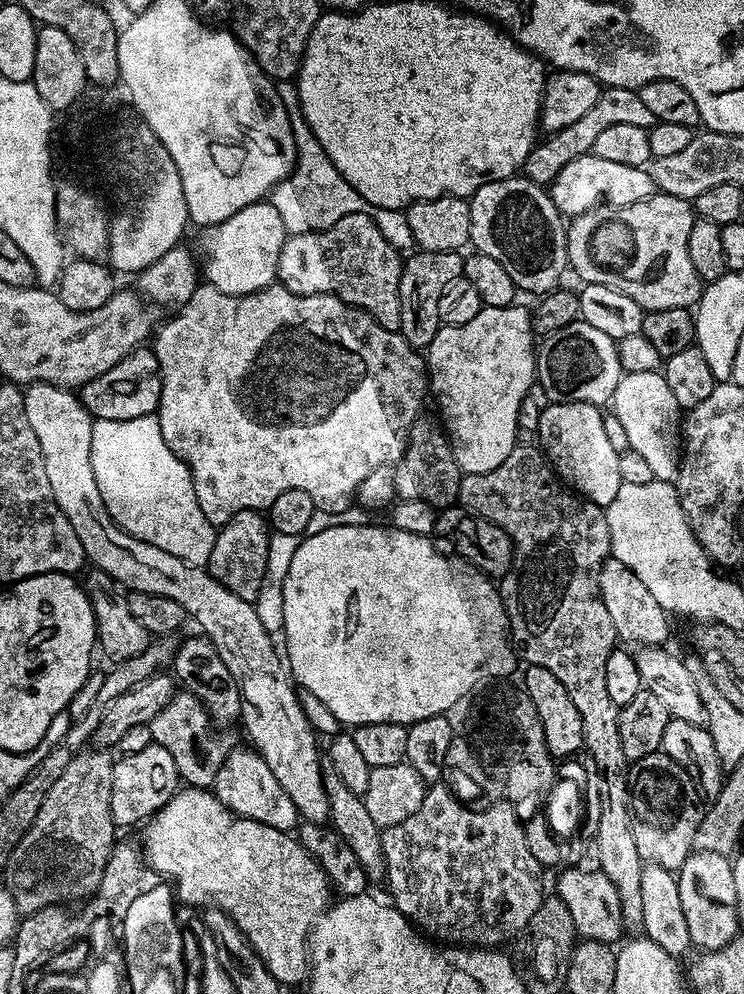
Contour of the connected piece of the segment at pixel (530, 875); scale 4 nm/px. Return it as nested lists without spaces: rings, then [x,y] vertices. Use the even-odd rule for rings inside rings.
[[[437,782],[431,785],[424,793],[422,806],[418,806],[406,822],[398,822],[398,826],[381,831],[386,885],[392,891],[394,907],[407,916],[421,933],[437,936],[440,939],[437,941],[452,946],[492,950],[504,946],[500,944],[507,940],[515,941],[530,918],[534,918],[534,910],[538,910],[542,899],[542,869],[534,854],[530,854],[530,846],[526,846],[524,824],[518,814],[514,814],[512,804],[492,804],[481,812],[472,808],[475,807],[456,797],[447,784]]]

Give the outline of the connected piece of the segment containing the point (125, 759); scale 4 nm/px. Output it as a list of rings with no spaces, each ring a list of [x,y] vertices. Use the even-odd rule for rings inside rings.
[[[151,744],[146,746],[146,750],[121,755],[113,763],[110,786],[110,810],[117,829],[143,825],[162,806],[166,806],[166,802],[170,802],[181,784],[178,766],[174,766],[174,757],[166,746]]]

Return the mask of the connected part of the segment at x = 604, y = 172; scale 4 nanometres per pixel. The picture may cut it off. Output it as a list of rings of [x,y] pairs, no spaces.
[[[591,154],[574,158],[574,162],[570,162],[550,186],[554,206],[565,218],[587,216],[591,208],[600,208],[605,202],[617,208],[630,206],[634,202],[648,200],[657,192],[656,183],[647,167],[621,166],[618,162],[610,162]]]

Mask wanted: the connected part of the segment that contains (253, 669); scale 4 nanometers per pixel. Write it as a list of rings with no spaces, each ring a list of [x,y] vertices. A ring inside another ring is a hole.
[[[29,384],[23,389],[24,413],[26,422],[34,430],[34,438],[38,438],[38,446],[42,450],[42,466],[46,466],[46,478],[50,482],[50,490],[54,494],[54,502],[66,514],[70,526],[74,526],[74,534],[78,534],[78,542],[82,542],[85,557],[92,560],[97,569],[107,574],[111,580],[123,586],[128,592],[145,592],[146,594],[162,594],[166,598],[174,598],[178,606],[184,608],[189,617],[200,623],[199,631],[212,641],[218,650],[218,658],[226,662],[226,670],[234,674],[240,687],[240,718],[248,731],[251,747],[270,766],[274,778],[278,778],[278,786],[290,794],[290,802],[299,810],[301,817],[310,824],[323,824],[329,819],[328,795],[324,789],[325,769],[322,764],[322,748],[316,745],[318,733],[310,726],[306,714],[300,705],[300,698],[294,681],[282,659],[281,649],[274,641],[273,633],[262,626],[262,618],[257,605],[250,600],[238,598],[211,575],[207,567],[191,564],[174,554],[166,554],[166,550],[158,550],[145,540],[134,538],[126,530],[122,530],[114,522],[110,510],[106,510],[106,502],[102,502],[102,494],[98,490],[98,482],[94,478],[94,466],[90,462],[90,438],[94,418],[86,410],[79,395],[67,388],[59,388],[53,384]]]

